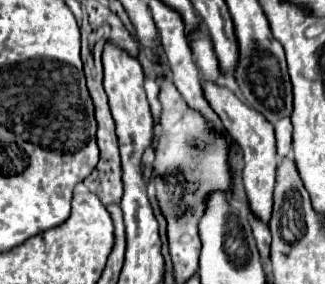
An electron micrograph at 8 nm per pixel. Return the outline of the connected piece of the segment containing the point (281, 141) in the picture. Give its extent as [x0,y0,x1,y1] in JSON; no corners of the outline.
[274,117,292,157]

